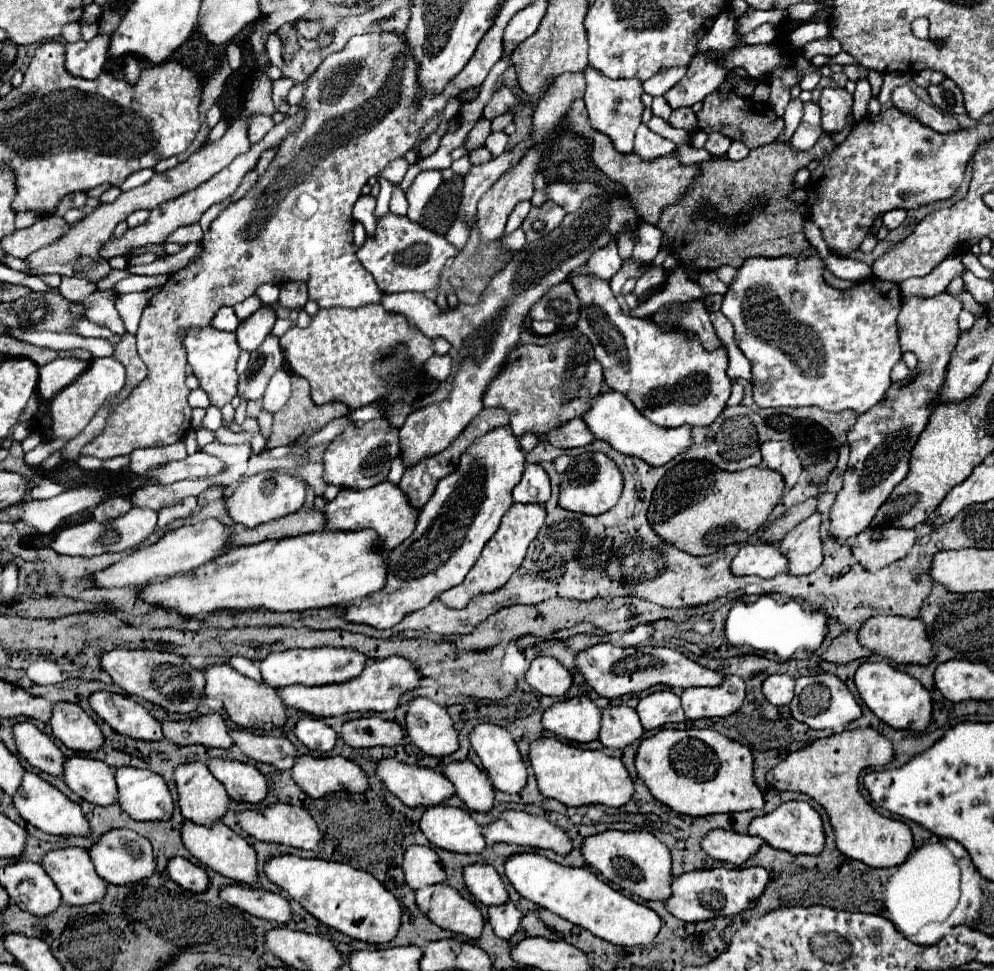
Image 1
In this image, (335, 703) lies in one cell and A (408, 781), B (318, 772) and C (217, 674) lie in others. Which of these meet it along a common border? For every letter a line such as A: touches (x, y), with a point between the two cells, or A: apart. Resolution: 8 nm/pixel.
A: apart
B: apart
C: touches (282, 698)

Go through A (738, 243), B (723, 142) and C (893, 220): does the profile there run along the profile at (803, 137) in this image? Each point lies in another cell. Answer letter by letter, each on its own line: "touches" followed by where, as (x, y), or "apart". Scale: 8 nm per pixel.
A: touches (807, 148)
B: apart
C: apart

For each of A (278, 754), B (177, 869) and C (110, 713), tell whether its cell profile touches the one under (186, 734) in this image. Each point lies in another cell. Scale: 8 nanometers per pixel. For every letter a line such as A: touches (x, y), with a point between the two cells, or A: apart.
A: touches (231, 737)
B: apart
C: touches (162, 730)

